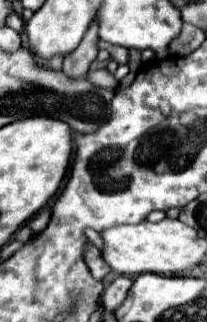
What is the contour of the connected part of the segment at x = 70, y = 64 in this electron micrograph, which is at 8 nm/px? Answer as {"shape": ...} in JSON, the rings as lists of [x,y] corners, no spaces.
{"shape":[[[93,22],[89,26],[89,30],[85,32],[79,48],[75,48],[75,52],[71,52],[71,56],[67,56],[63,60],[63,72],[69,78],[83,78],[89,72],[89,64],[97,58],[97,22]]]}

